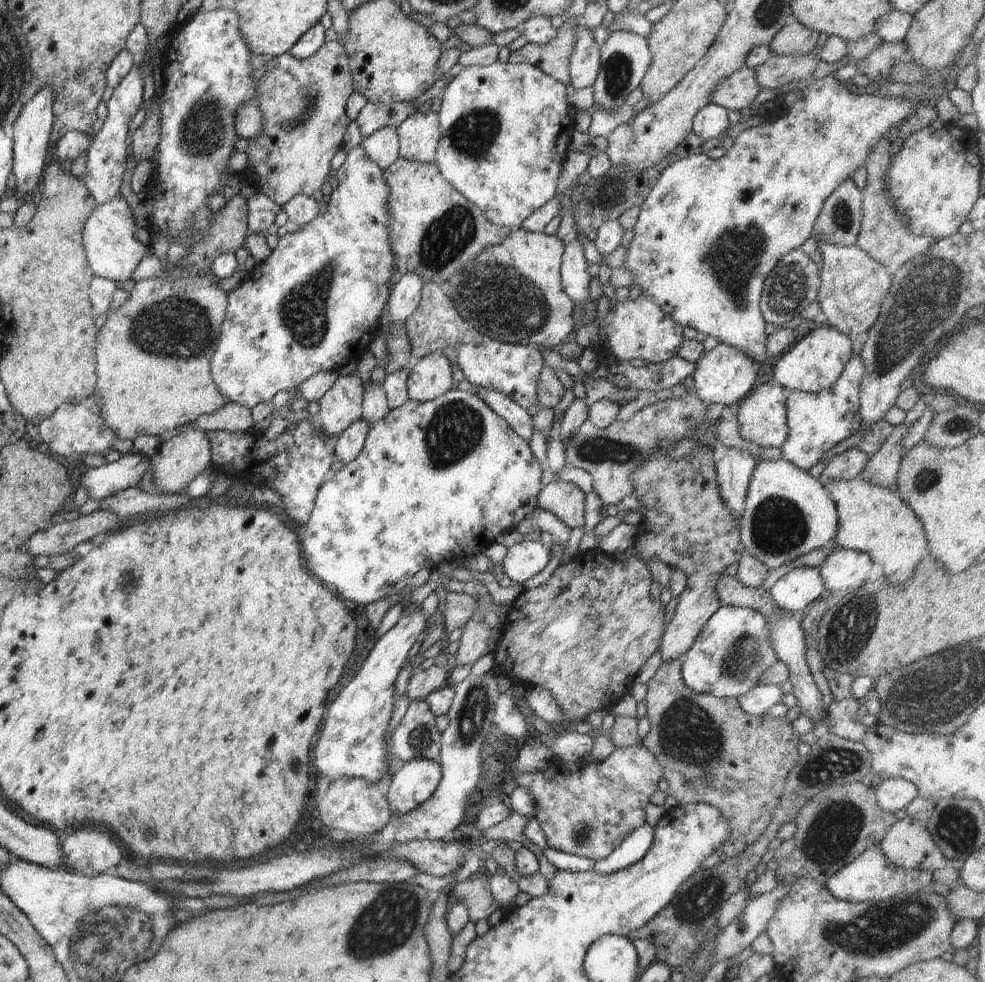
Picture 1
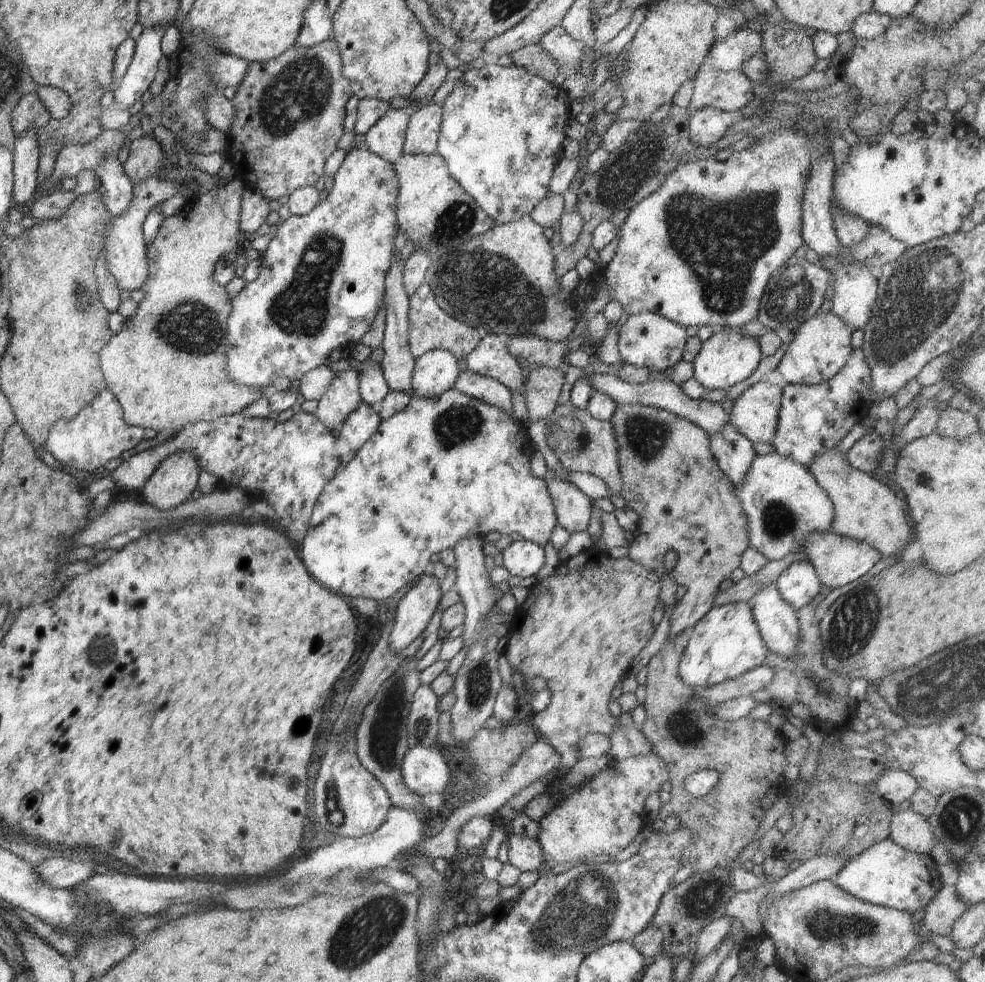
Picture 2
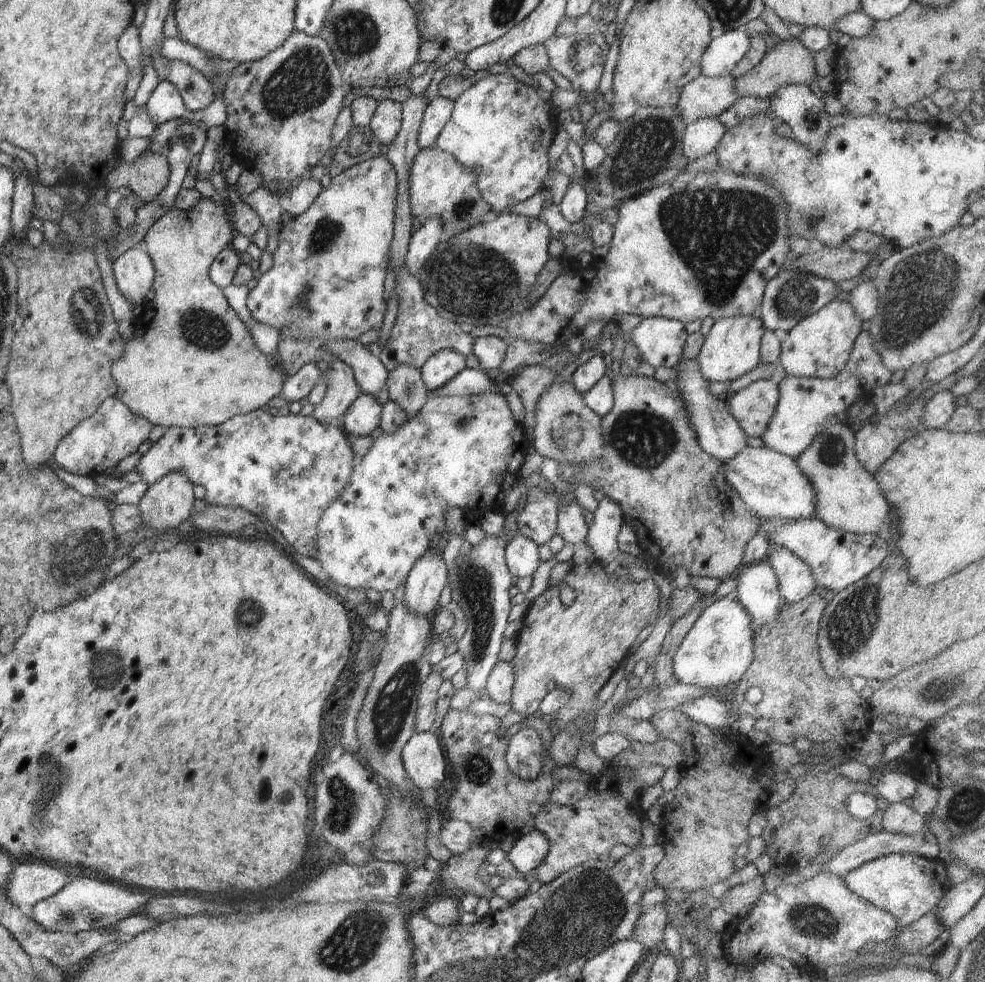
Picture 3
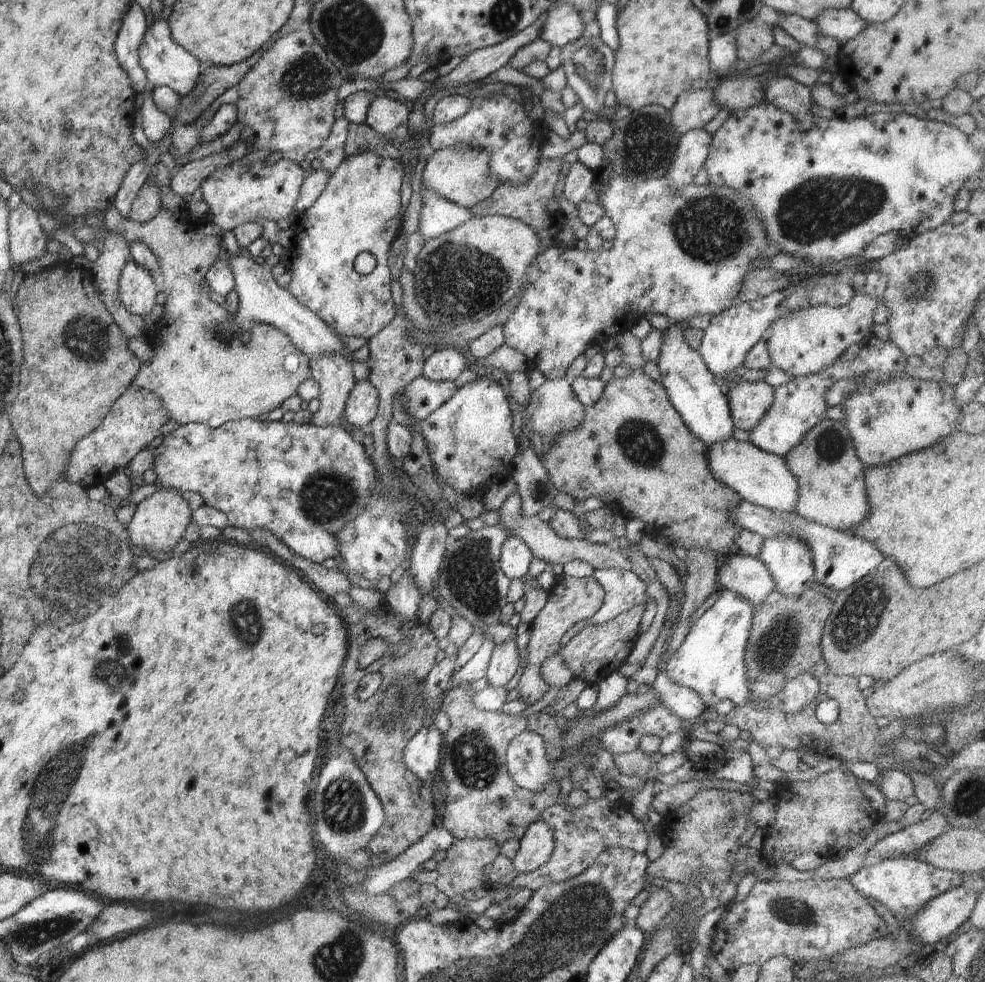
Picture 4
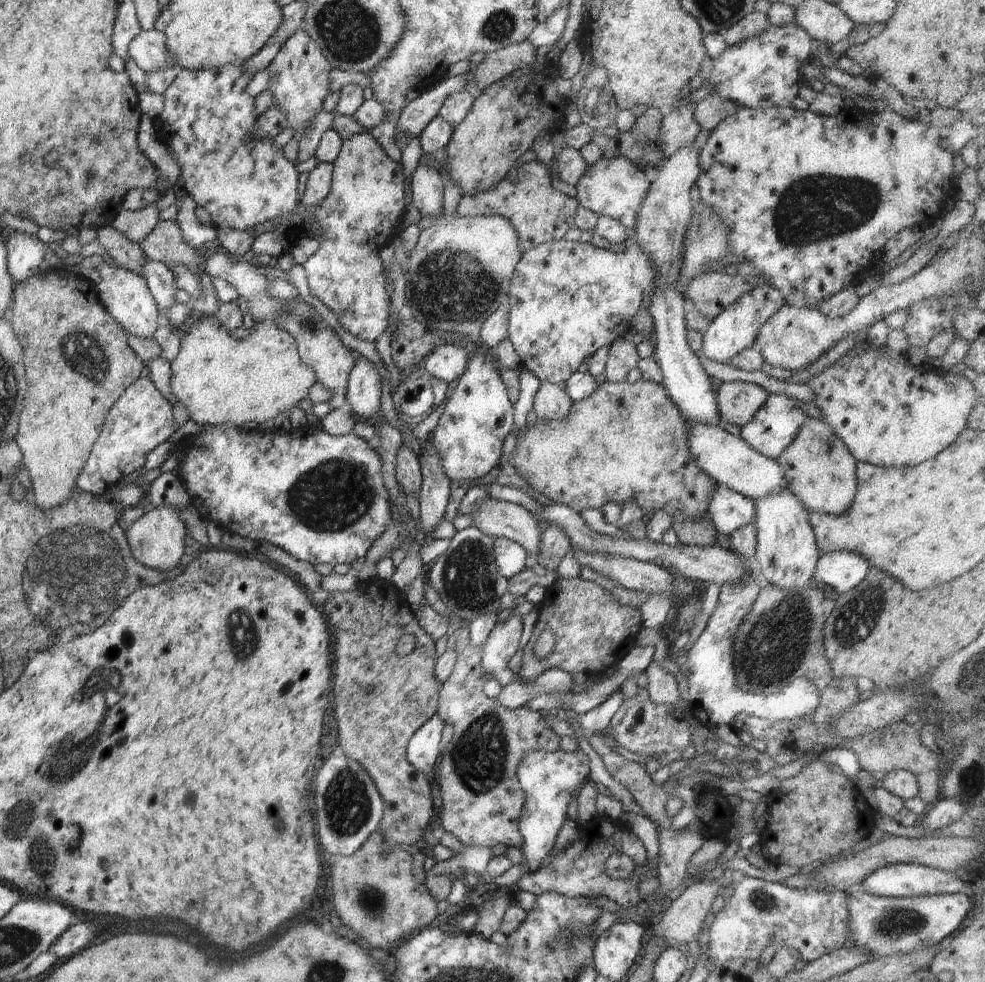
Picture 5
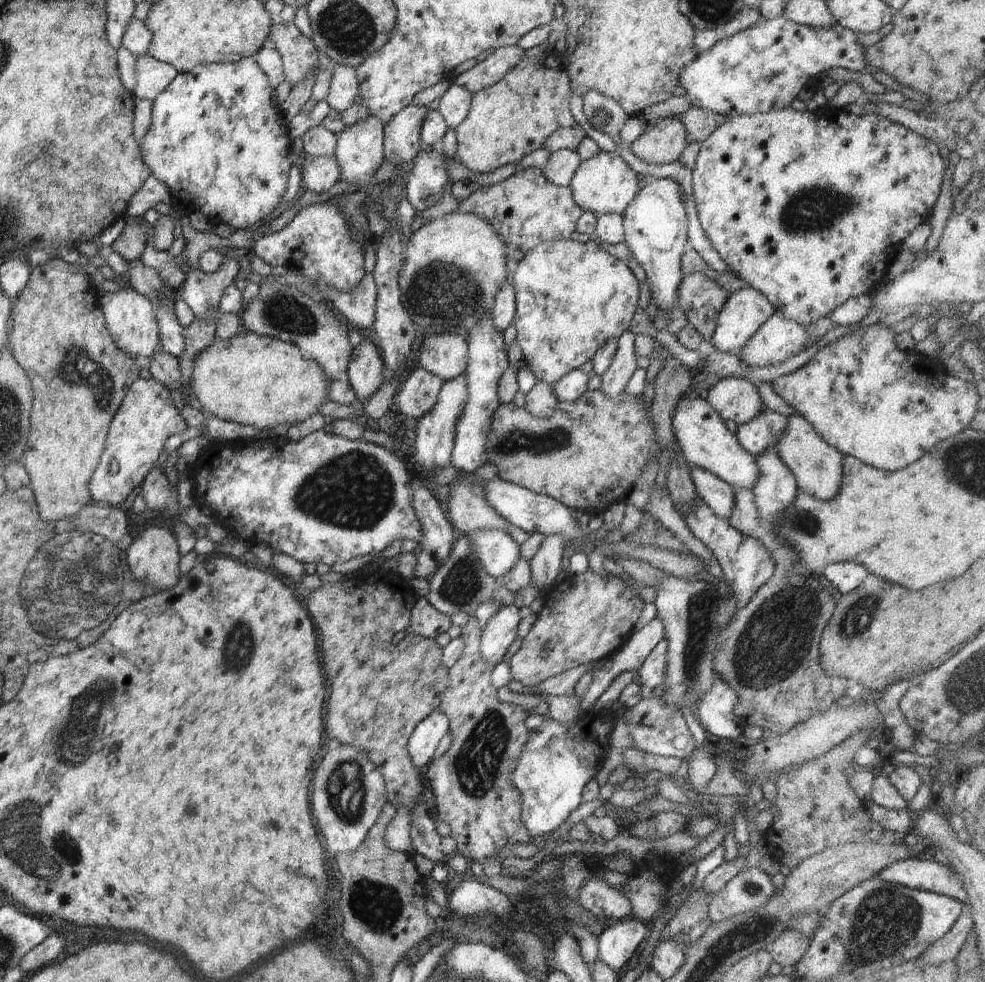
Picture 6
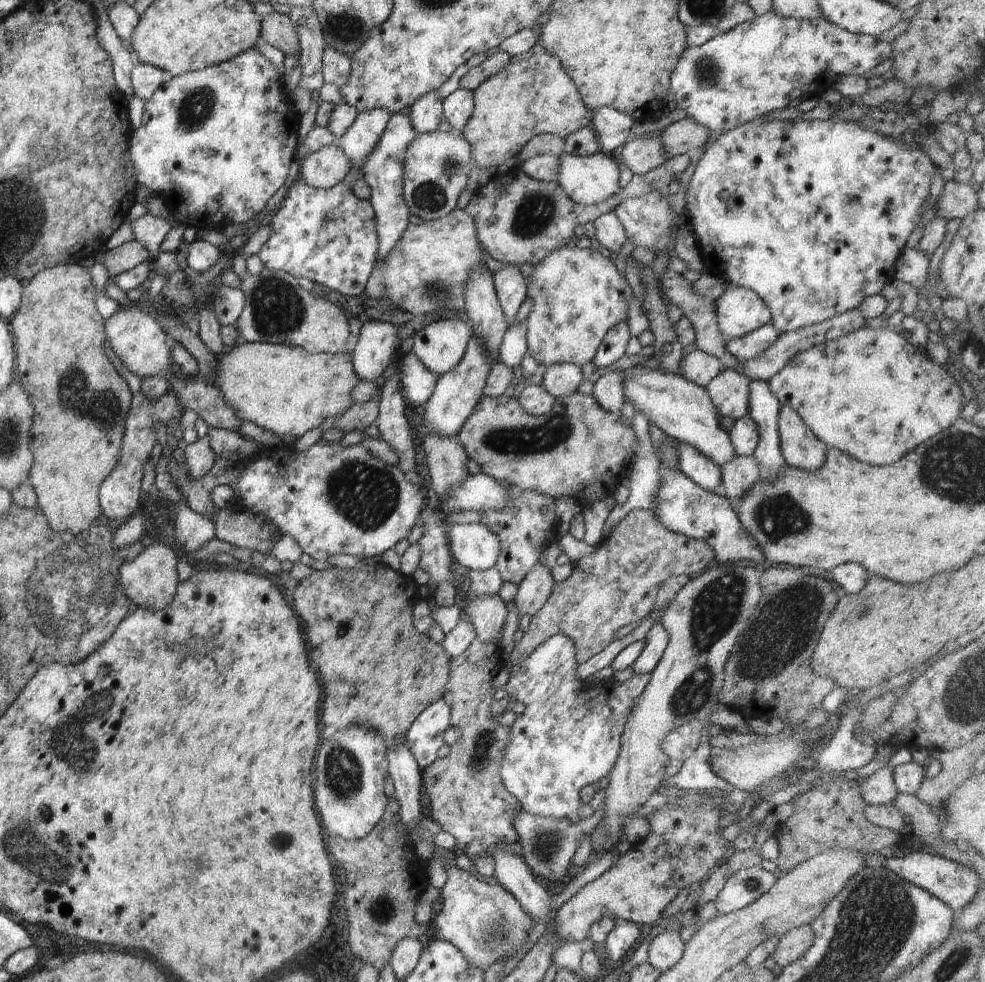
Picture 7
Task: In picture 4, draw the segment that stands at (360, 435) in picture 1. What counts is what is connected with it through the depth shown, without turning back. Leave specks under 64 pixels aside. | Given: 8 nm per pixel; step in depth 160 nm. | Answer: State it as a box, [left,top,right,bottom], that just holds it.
[343,379,379,432]

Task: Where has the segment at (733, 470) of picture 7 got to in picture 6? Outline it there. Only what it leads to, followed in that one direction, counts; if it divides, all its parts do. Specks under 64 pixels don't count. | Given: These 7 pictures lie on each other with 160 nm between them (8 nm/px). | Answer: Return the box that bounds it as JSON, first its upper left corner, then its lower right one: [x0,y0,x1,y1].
[728,486,762,539]

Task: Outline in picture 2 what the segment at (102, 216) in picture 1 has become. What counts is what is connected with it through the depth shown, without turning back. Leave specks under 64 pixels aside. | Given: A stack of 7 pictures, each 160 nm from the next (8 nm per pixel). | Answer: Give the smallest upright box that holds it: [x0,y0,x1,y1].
[101,176,184,295]

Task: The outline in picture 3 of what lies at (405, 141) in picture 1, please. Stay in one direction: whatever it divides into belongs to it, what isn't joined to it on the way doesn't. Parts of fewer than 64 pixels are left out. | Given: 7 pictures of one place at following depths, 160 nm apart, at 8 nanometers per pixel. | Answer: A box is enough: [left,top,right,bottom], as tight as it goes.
[418,96,455,150]

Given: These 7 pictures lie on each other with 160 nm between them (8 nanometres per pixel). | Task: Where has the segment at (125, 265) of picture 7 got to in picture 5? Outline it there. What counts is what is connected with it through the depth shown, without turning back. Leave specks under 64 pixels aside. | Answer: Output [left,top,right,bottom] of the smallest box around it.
[110,203,159,243]

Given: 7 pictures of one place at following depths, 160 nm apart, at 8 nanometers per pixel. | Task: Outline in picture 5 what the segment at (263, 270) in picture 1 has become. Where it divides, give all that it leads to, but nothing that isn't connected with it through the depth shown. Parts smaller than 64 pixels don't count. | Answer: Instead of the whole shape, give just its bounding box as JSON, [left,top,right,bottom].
[303,129,407,342]

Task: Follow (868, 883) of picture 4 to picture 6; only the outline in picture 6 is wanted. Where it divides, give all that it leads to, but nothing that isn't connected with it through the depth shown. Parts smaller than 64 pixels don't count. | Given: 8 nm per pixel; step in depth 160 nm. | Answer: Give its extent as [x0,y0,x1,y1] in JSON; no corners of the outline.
[876,857,968,905]

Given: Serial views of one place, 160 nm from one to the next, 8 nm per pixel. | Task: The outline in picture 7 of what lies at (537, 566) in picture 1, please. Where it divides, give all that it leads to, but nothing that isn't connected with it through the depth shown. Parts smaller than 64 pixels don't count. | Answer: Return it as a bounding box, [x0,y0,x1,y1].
[447,523,498,571]

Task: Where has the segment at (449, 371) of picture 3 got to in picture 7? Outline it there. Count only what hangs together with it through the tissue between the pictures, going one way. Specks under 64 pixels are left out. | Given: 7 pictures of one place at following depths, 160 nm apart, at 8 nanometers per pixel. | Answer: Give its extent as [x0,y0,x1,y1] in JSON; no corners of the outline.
[412,319,472,376]

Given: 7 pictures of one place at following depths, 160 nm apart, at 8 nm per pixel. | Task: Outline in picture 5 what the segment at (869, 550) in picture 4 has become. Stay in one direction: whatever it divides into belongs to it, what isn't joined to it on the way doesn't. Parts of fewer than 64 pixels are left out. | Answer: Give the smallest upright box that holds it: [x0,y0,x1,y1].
[708,484,870,594]

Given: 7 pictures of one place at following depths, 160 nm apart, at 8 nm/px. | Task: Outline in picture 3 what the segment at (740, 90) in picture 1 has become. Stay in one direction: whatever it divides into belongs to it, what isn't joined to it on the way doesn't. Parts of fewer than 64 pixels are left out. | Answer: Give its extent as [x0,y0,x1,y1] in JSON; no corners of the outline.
[677,74,739,124]

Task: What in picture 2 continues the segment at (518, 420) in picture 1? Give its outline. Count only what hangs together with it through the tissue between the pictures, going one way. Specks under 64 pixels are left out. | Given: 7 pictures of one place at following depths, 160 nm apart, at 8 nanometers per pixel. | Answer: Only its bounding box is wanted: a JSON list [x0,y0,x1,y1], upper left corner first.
[453,369,514,417]

